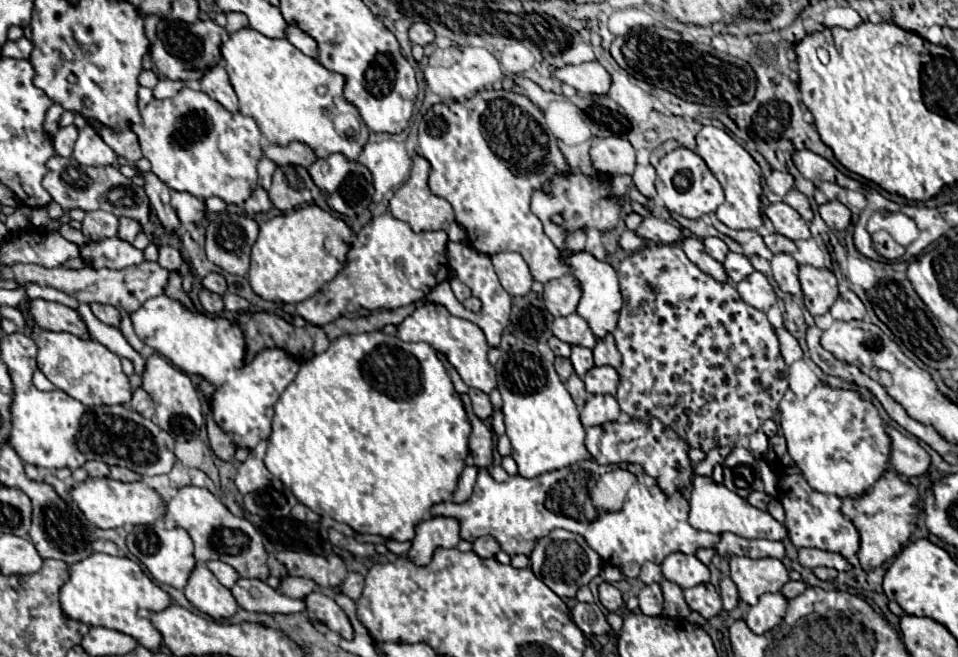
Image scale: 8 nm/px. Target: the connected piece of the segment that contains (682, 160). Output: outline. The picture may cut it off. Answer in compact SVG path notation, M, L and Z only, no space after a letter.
M678 147L666 153L656 165L656 173L656 197L672 213L678 213L686 219L700 219L702 215L716 211L718 205L724 203L724 191L720 183L716 183L716 177L708 171L704 159L700 159L698 153L686 147Z

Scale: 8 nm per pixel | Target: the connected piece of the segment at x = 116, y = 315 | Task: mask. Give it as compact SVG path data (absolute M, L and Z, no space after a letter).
M90 303L92 313L106 325L110 327L118 327L120 325L120 311L112 305L102 305L102 303Z

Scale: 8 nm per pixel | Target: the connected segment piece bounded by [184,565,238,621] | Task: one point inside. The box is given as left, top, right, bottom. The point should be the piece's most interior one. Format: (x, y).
(204, 591)

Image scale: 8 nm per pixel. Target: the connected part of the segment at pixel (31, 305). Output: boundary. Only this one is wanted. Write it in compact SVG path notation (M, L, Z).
M28 299L26 313L40 329L64 331L64 333L72 333L80 339L88 337L86 325L80 319L80 315L76 313L76 309L70 309L66 305L44 301L44 299Z

